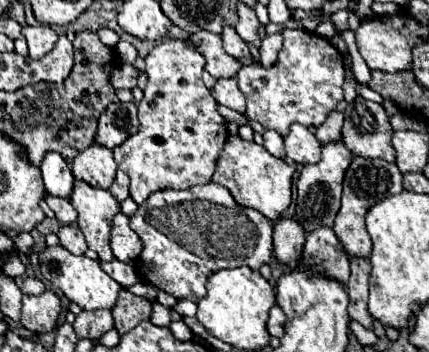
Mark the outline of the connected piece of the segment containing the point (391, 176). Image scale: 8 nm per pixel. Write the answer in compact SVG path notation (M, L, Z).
M355 156L345 172L345 180L343 180L343 200L341 200L341 208L337 212L335 218L335 234L339 238L339 242L343 244L345 252L349 254L349 258L369 258L371 254L371 238L367 234L365 228L365 214L371 206L375 206L377 202L385 200L387 196L393 196L397 192L403 190L403 174L399 172L397 164L389 164L385 160L369 160L369 158L359 158Z

